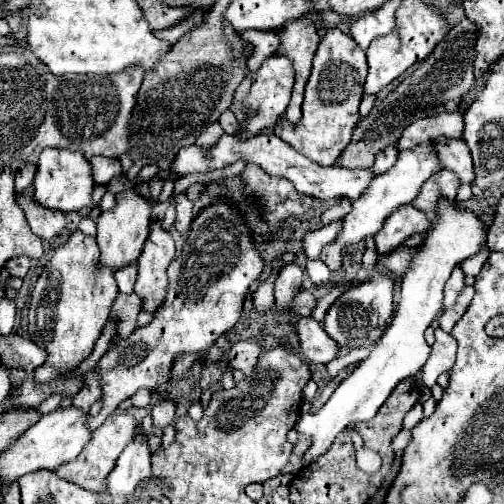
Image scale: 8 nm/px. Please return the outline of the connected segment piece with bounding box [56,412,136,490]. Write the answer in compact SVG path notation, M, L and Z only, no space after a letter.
M114 412L112 416L106 418L106 422L98 430L94 430L90 444L86 444L82 454L78 454L78 458L74 462L62 464L62 468L58 468L56 474L86 490L102 490L106 486L106 476L110 474L110 468L114 468L118 456L122 454L126 444L132 440L134 432L136 432L134 416L130 412Z

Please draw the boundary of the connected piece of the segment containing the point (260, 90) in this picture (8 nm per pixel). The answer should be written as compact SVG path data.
M270 56L268 60L264 60L260 70L252 74L252 88L250 94L246 96L246 106L250 106L254 114L252 116L246 114L246 122L242 124L242 132L238 134L238 138L252 138L262 130L266 130L268 126L274 126L288 106L292 84L294 84L294 66L288 60L288 56Z

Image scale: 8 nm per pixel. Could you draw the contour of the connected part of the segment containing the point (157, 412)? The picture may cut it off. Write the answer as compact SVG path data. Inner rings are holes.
M158 400L152 408L152 424L164 430L168 424L172 424L174 412L176 412L174 400Z

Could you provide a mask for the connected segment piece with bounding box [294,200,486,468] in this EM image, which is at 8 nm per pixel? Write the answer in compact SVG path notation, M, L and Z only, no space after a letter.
M440 200L438 218L434 224L430 224L422 248L418 250L418 254L410 262L410 268L404 274L398 312L390 328L384 332L380 344L370 352L366 360L360 362L360 366L346 380L342 380L342 384L334 390L332 398L316 414L302 414L298 418L294 426L296 432L310 434L312 438L312 446L302 456L304 468L310 466L312 462L318 462L320 456L324 456L332 446L336 434L342 432L348 424L366 422L374 418L374 414L390 396L394 386L406 376L414 376L426 364L432 348L424 340L424 330L442 310L444 284L450 278L450 272L456 268L456 264L480 252L484 244L486 244L486 230L482 220L468 210L460 210L456 202Z

